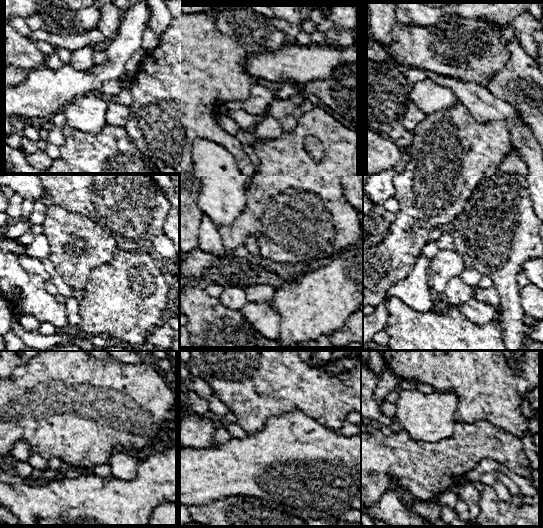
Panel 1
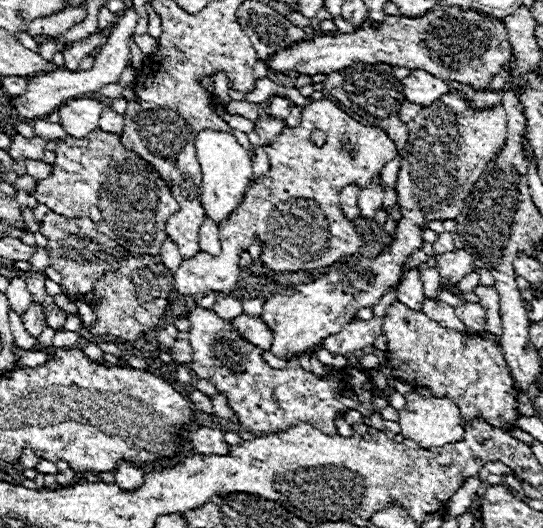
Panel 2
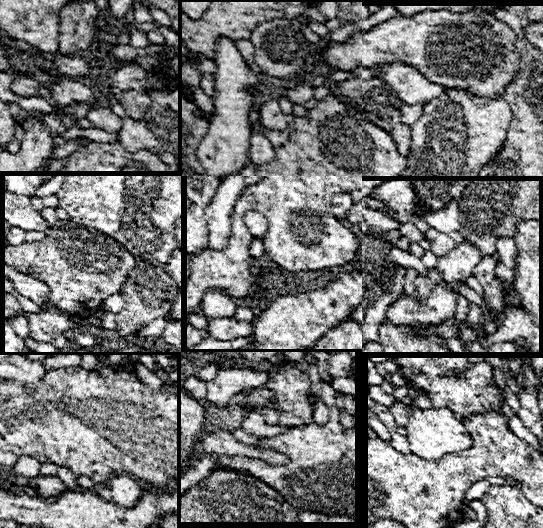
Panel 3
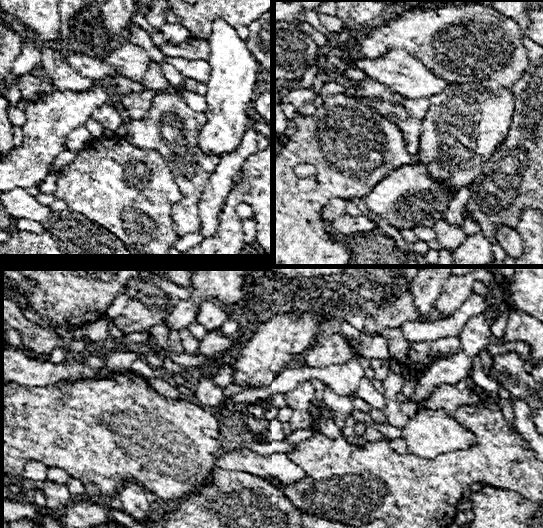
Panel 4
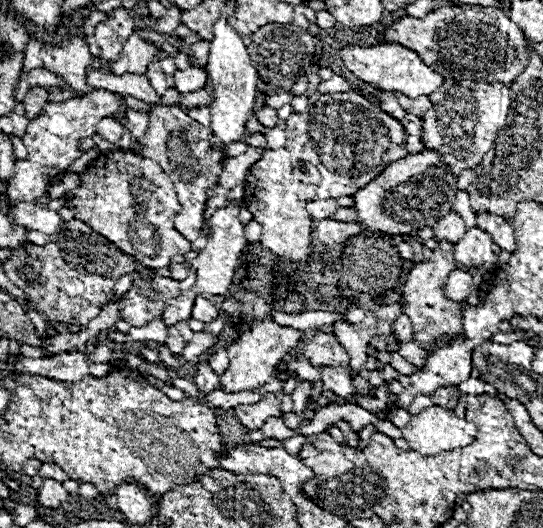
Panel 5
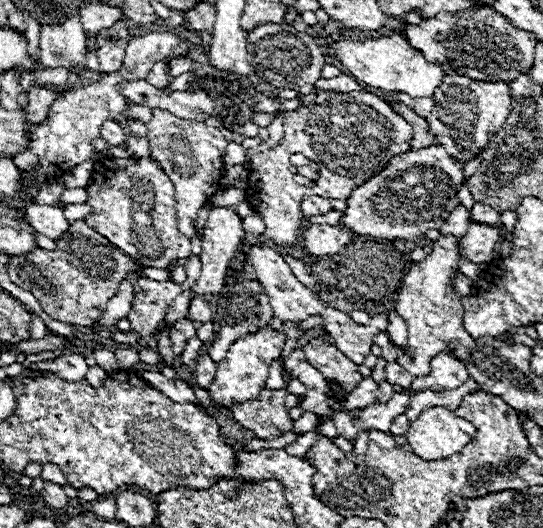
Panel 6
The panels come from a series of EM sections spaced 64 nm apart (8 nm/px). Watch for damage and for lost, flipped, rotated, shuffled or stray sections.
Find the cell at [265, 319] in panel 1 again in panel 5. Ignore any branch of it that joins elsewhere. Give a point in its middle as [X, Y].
[203, 341]

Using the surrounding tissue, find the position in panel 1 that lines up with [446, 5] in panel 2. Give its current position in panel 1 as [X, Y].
[452, 9]

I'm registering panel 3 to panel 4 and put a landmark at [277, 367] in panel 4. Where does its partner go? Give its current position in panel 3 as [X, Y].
[270, 356]

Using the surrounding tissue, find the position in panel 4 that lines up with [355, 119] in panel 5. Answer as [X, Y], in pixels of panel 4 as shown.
[359, 121]

